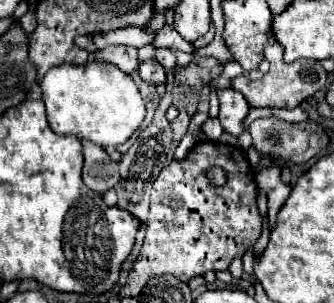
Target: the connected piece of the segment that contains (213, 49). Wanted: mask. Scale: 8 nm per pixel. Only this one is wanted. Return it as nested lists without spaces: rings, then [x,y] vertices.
[[[212,19],[212,21],[214,21],[214,25],[216,25],[216,35],[214,35],[214,39],[212,39],[210,45],[206,45],[204,49],[198,49],[196,53],[198,53],[198,55],[210,55],[210,57],[216,57],[216,59],[222,61],[222,63],[228,63],[228,61],[232,59],[232,55],[230,55],[230,51],[226,51],[226,45],[224,45],[224,41],[222,41],[224,21],[222,21],[222,19]]]

